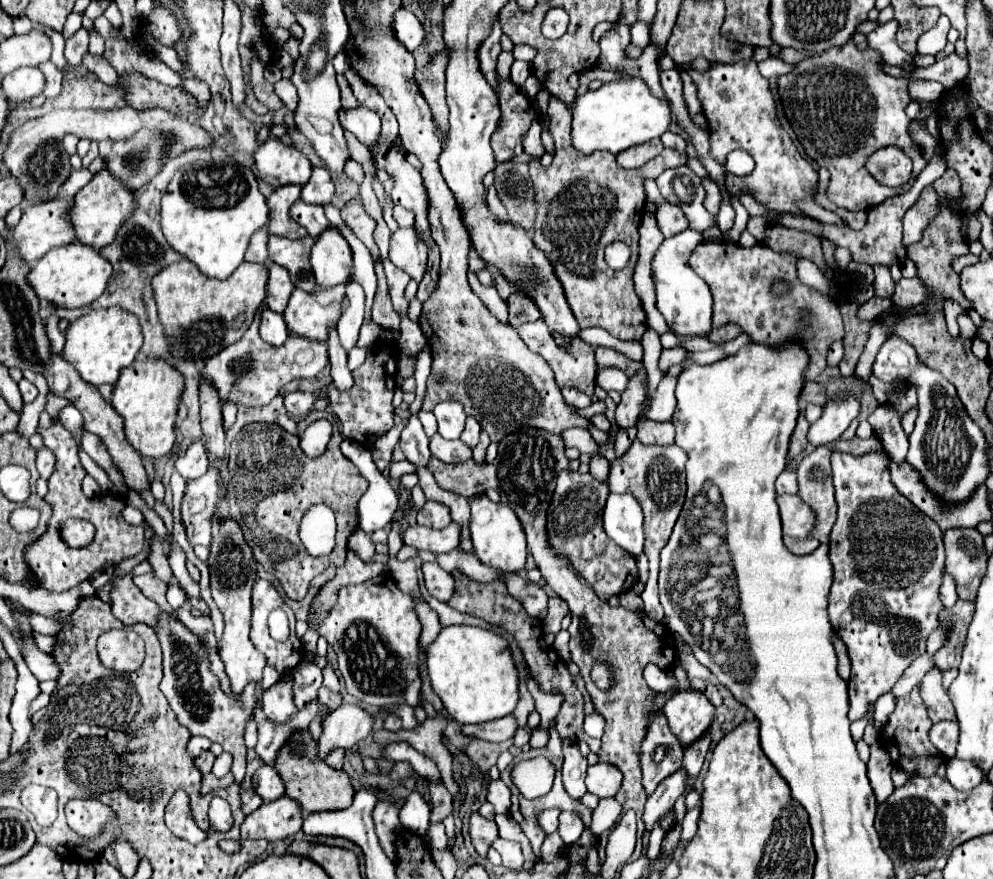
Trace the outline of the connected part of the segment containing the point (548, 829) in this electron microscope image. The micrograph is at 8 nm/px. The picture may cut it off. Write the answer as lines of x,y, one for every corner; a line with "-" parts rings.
548,808
536,816
536,822
544,830
544,834
552,834
558,830
558,814
560,814
558,808

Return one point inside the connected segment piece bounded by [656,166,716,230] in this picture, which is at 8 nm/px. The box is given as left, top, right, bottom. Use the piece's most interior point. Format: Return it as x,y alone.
680,186

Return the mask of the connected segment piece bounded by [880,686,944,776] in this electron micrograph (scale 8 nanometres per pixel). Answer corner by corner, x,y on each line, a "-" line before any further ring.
914,686
914,690
908,696
898,698
896,710
890,714
890,720
884,728
884,732
880,734
880,738
884,740
884,748
892,756
892,762
900,764
900,768
904,768
908,772
908,776
932,776
932,774
936,774
936,768
940,766
940,762
944,762
944,756
932,746
932,742
928,738
930,726
932,726
932,722
926,714
926,706
920,698
920,686

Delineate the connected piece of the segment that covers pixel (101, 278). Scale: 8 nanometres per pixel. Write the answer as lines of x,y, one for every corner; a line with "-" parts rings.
72,242
64,248
50,250
44,258
34,262
26,280
40,300
60,308
82,308
100,298
110,276
112,266
108,266
108,260
100,258
100,254
94,252
90,246
80,246
80,242

